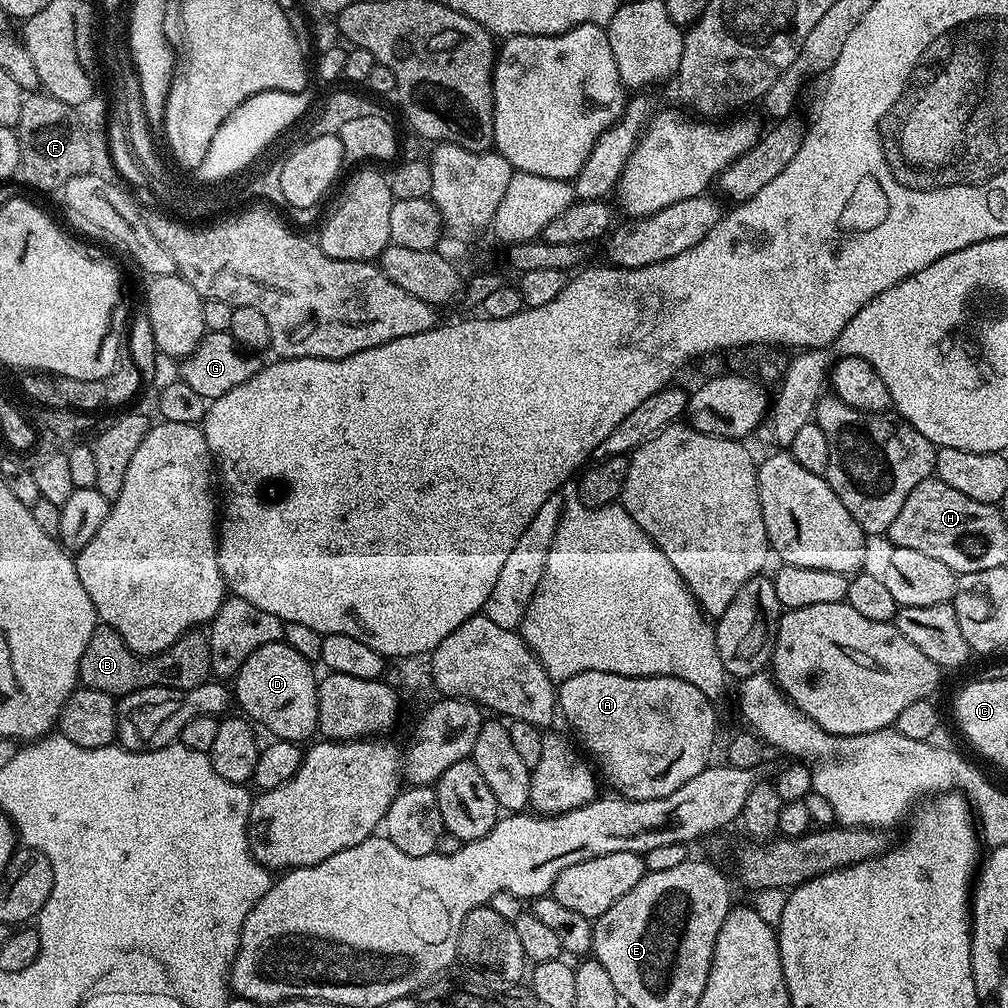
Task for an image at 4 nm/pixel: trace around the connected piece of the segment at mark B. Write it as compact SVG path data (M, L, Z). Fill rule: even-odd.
M97 626L86 651L82 653L79 683L86 688L102 690L114 698L143 688L183 688L185 690L209 683L212 676L210 646L203 631L187 632L174 646L156 656L138 656L126 646L124 639L112 628Z

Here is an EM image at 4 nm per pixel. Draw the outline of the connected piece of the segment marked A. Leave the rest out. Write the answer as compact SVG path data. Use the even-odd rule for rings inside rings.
M586 670L558 684L559 715L576 731L579 747L596 759L594 764L603 783L608 783L612 787L609 789L625 800L666 798L666 794L674 794L674 790L686 786L694 774L709 767L711 760L708 759L716 744L716 707L698 686L673 676L623 676Z

